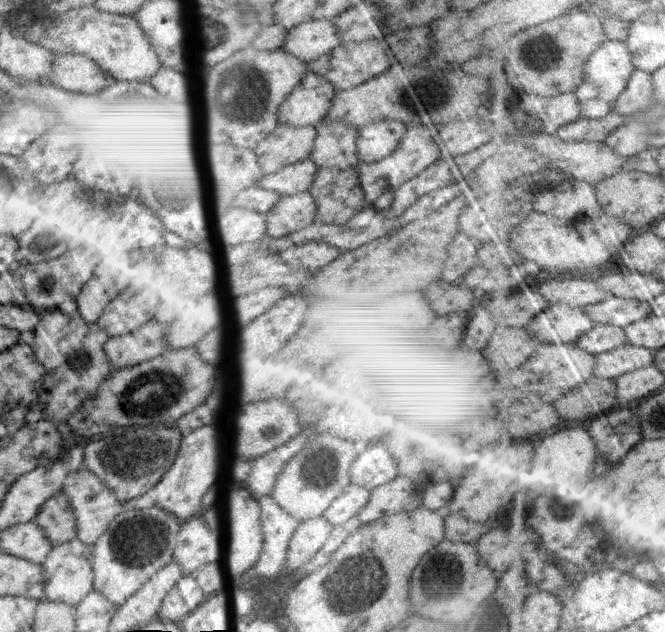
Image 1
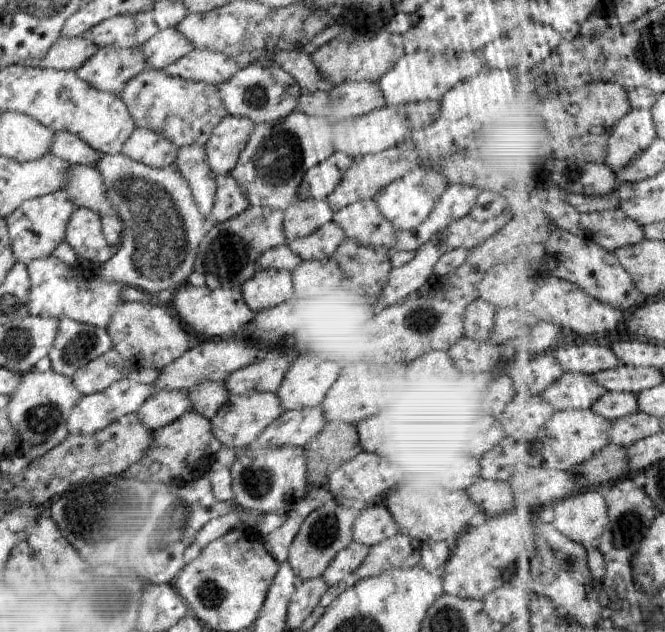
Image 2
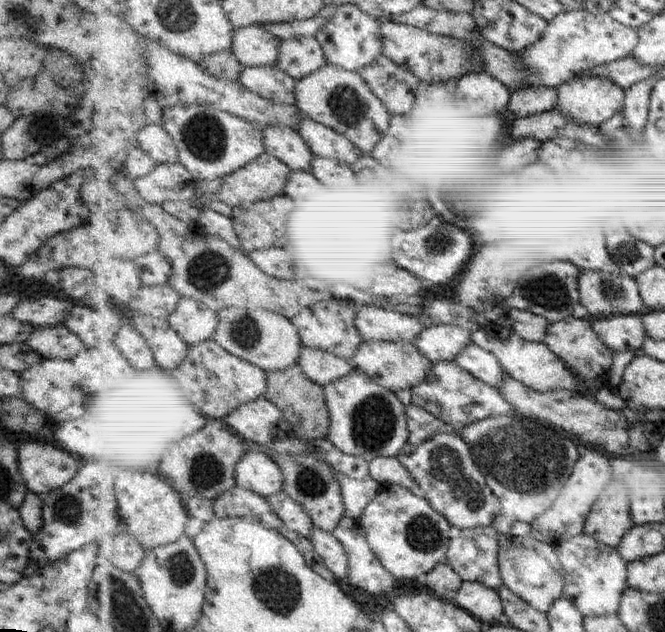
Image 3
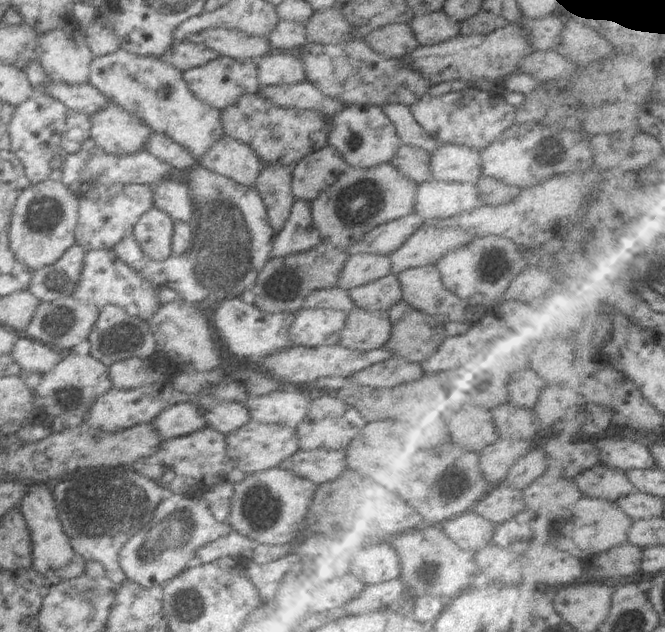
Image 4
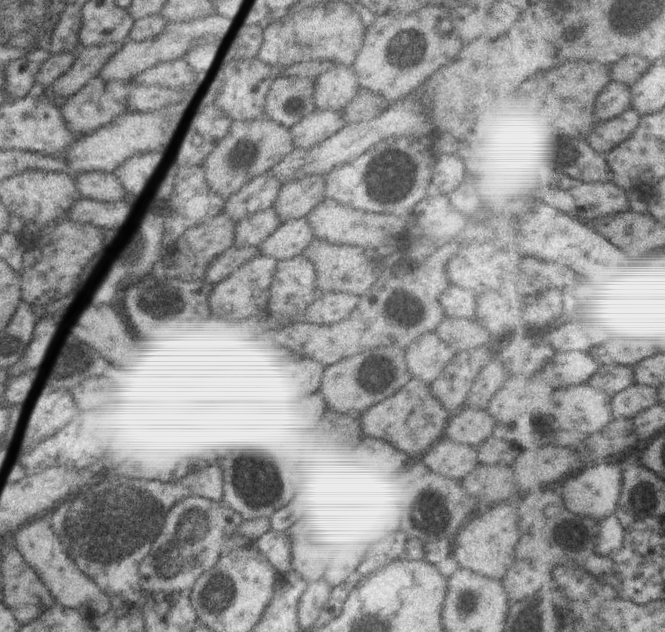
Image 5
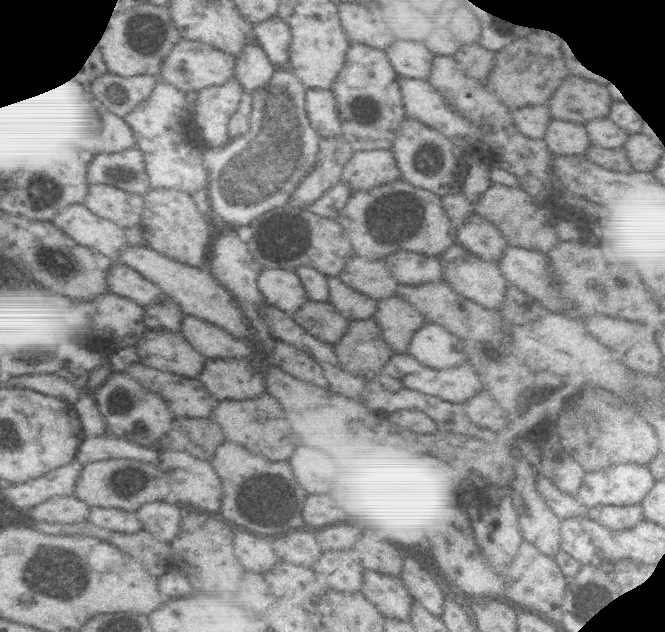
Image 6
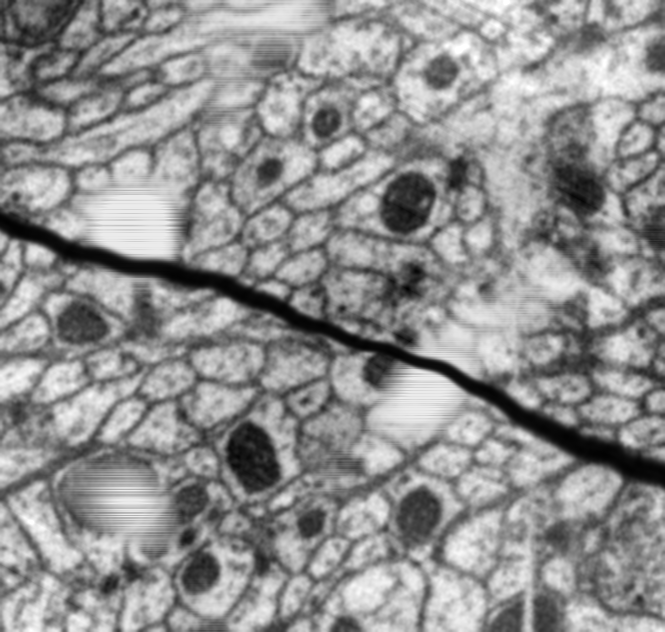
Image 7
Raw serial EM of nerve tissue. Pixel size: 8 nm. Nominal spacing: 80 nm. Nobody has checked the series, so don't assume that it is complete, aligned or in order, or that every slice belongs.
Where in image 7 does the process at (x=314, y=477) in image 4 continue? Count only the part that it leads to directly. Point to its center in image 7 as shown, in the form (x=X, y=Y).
(x=306, y=402)

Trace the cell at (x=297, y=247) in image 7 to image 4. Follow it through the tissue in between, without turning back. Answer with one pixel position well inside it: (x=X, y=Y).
(x=426, y=248)

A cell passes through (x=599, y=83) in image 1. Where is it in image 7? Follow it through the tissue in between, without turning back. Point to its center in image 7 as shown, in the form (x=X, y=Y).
(x=641, y=137)

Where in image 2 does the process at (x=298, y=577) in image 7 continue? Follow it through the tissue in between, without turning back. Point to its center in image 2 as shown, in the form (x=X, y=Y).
(x=305, y=599)

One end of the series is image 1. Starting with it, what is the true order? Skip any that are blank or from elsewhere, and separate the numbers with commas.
1, 6, 2, 4, 3, 5, 7

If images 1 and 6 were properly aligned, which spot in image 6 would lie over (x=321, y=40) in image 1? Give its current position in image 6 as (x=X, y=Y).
(x=481, y=243)

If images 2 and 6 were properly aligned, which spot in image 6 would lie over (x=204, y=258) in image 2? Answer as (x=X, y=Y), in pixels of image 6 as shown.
(x=268, y=219)

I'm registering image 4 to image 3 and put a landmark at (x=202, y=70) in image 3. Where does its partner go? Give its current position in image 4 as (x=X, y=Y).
(x=506, y=200)

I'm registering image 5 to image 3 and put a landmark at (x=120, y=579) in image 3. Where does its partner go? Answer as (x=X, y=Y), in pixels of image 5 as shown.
(x=530, y=609)

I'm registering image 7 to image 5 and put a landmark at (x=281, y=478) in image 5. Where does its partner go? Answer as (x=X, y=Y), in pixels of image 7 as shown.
(x=279, y=465)

